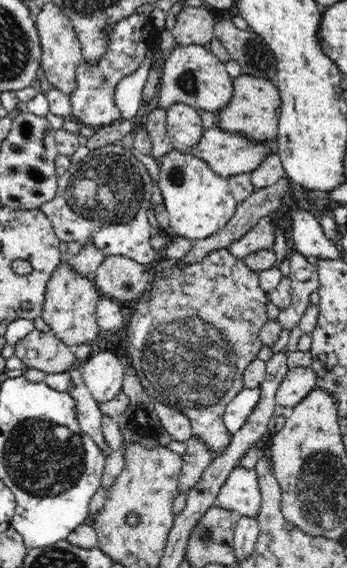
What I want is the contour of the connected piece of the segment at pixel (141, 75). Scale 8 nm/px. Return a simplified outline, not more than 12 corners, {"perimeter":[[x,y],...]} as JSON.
{"perimeter":[[159,41],[137,72],[115,86],[115,103],[122,119],[132,122],[141,108],[151,58]]}

